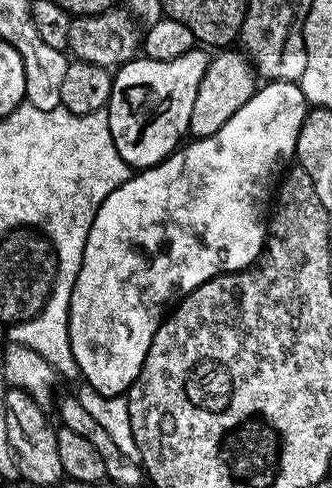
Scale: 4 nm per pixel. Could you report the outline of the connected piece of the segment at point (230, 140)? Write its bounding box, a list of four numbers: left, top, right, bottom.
[69,81,309,397]

